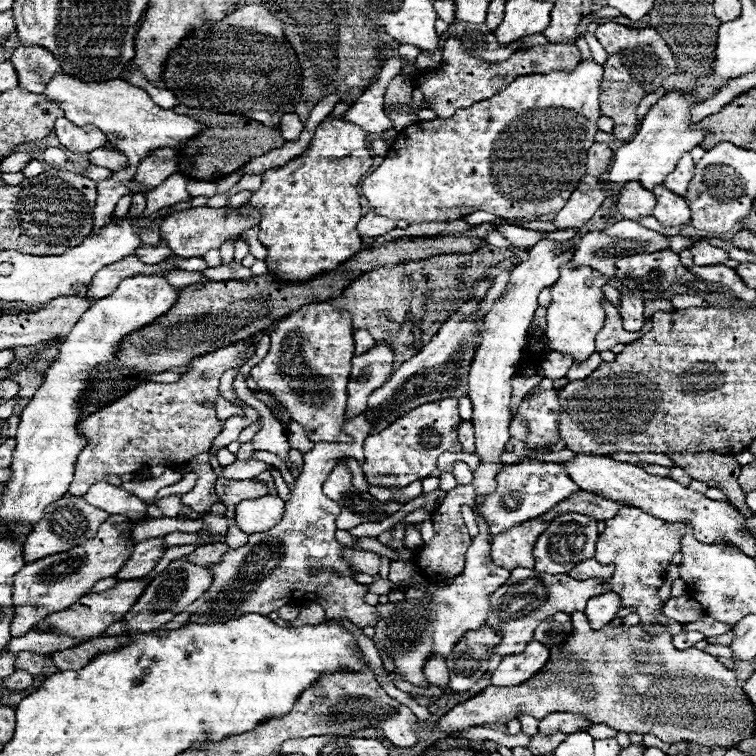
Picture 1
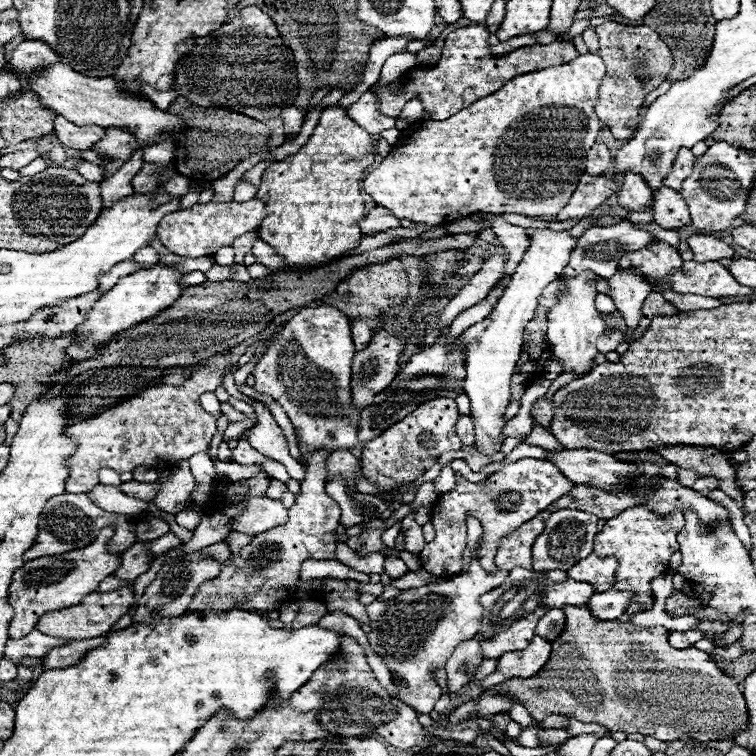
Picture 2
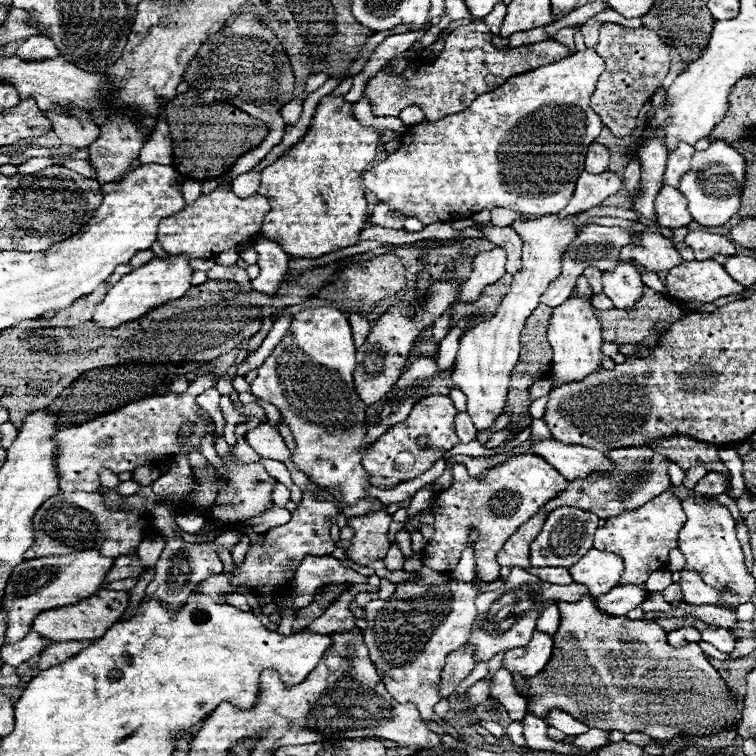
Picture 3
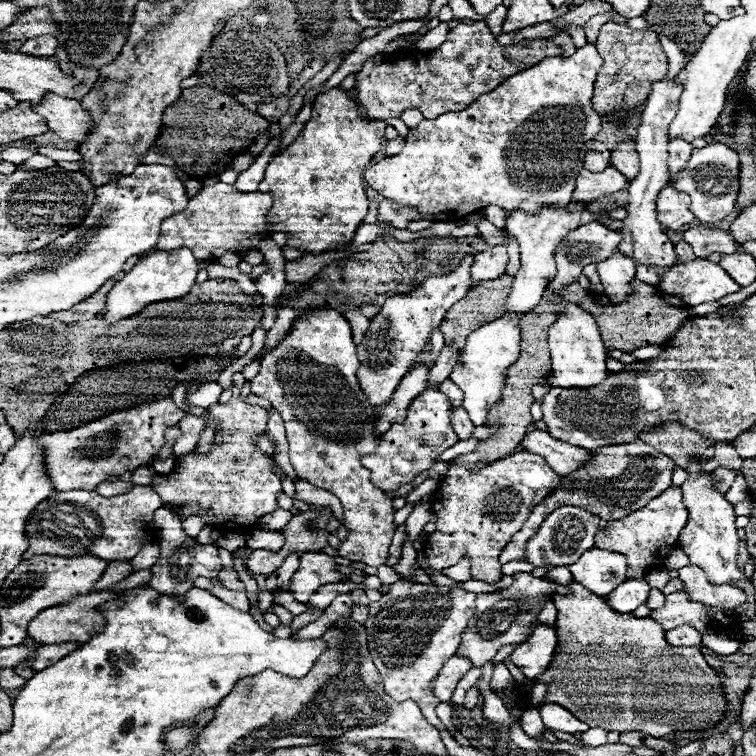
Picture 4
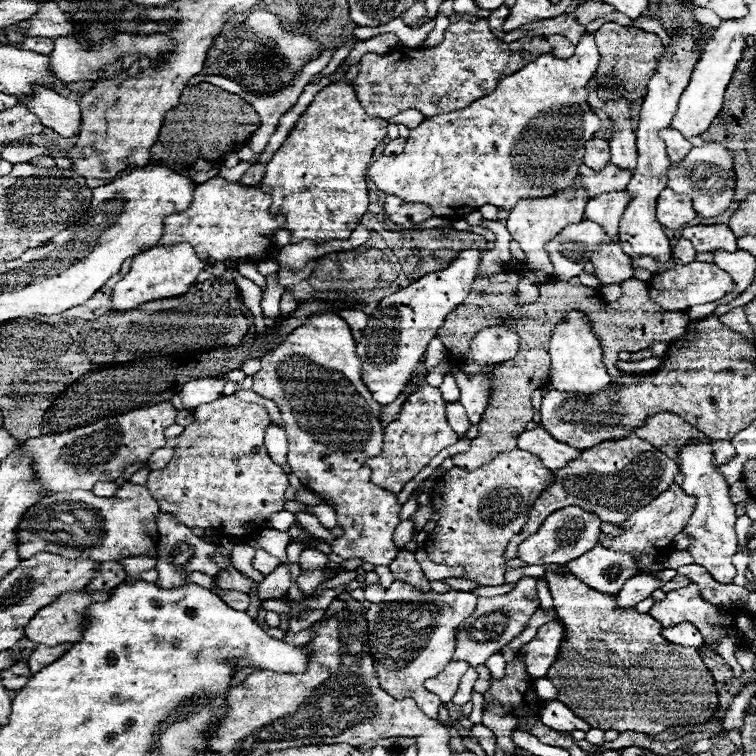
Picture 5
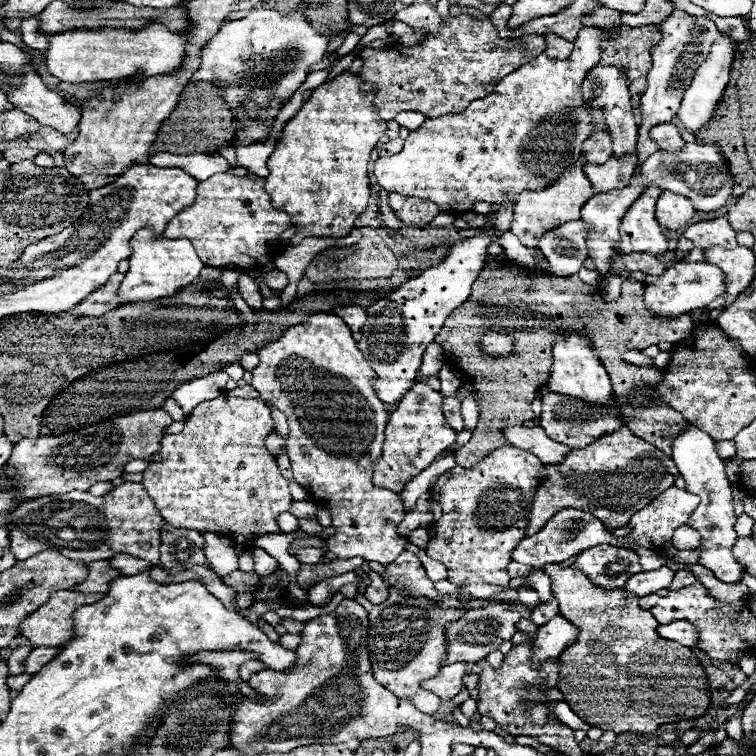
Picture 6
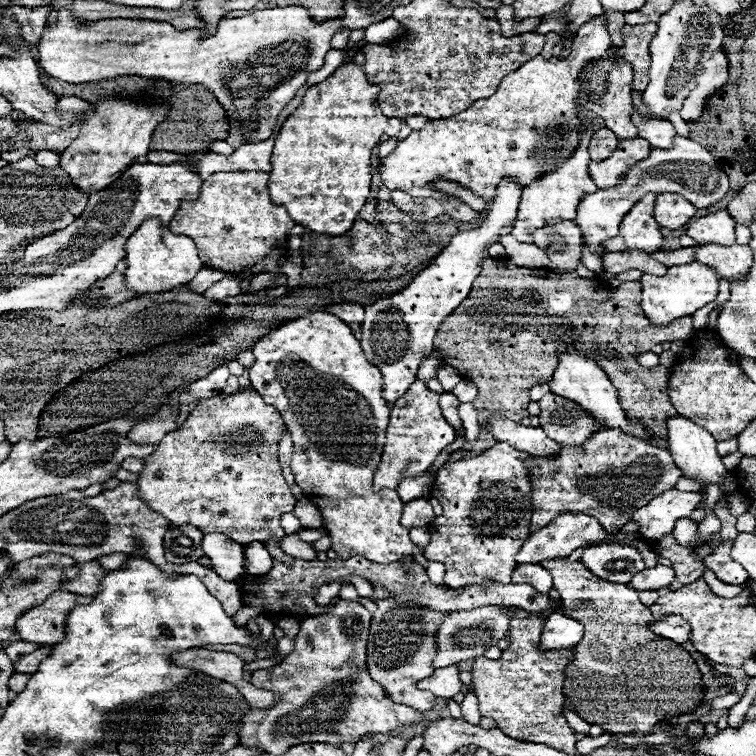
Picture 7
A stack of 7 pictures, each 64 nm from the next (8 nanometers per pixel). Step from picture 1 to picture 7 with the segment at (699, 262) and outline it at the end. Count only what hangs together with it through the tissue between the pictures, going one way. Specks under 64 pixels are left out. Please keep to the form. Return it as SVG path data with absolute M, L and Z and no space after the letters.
M718 210L716 214L702 216L690 224L686 230L690 238L696 240L696 244L722 244L730 246L736 242L734 238L734 220L726 210Z

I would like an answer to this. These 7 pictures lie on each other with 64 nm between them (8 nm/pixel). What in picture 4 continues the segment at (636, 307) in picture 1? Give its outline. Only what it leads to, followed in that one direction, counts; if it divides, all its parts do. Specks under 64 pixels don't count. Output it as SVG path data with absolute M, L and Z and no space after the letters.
M614 252L604 262L598 262L598 274L604 284L604 294L612 304L622 304L632 294L632 282L636 280L636 264L628 256Z

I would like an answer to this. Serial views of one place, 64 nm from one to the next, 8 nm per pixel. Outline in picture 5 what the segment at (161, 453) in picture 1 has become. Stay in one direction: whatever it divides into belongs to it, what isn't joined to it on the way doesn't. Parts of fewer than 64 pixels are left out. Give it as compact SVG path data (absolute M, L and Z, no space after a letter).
M166 400L148 408L110 416L70 432L30 438L20 448L32 456L34 472L48 492L92 490L98 480L112 482L120 478L130 464L148 462L152 452L164 446L164 430L174 422L176 408Z

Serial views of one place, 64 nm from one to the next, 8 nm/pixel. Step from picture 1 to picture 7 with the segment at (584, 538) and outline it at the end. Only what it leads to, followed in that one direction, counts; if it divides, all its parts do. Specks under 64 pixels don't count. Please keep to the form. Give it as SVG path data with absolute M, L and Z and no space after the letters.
M564 512L564 514L556 516L548 526L544 526L542 530L538 530L526 538L520 552L516 554L516 562L518 564L540 564L544 560L568 558L574 550L588 546L588 544L614 544L614 538L610 532L606 532L602 528L602 524L598 520L594 520L594 516L588 516L582 512Z

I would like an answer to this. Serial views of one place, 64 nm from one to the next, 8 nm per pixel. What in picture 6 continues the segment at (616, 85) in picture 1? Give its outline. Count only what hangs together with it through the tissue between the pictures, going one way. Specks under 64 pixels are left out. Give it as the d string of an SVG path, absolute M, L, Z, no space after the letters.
M616 26L614 32L608 32L606 28L602 28L602 58L600 64L602 66L616 66L620 68L626 76L628 76L628 88L630 94L644 94L646 90L646 76L648 70L652 68L652 46L656 46L660 42L660 34L656 32L654 26L638 26L638 28L630 28L630 26Z

